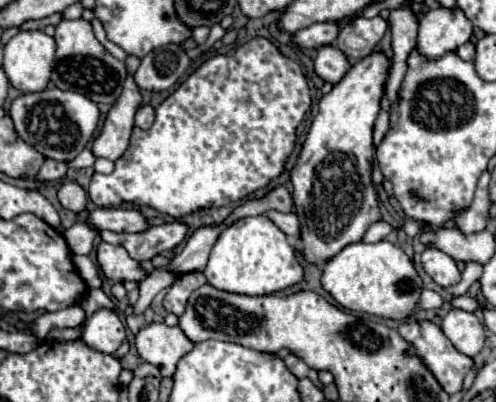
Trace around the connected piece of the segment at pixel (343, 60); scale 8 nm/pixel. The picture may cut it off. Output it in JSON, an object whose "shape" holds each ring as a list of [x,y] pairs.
{"shape":[[[321,46],[315,58],[315,72],[331,84],[337,84],[349,70],[347,56],[337,46]]]}

